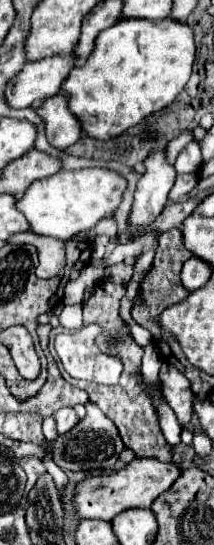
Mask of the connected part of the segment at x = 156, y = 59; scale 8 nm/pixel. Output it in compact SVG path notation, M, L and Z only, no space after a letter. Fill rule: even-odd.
M136 18L120 20L114 26L106 28L102 34L98 34L92 56L66 76L60 94L66 96L70 112L74 112L74 116L80 122L80 128L86 132L88 138L110 140L120 136L130 126L136 126L152 112L166 108L178 96L178 92L186 86L190 78L194 54L196 54L196 46L194 46L192 28L188 28L186 24L180 24L172 18L164 18L158 22L136 20Z

